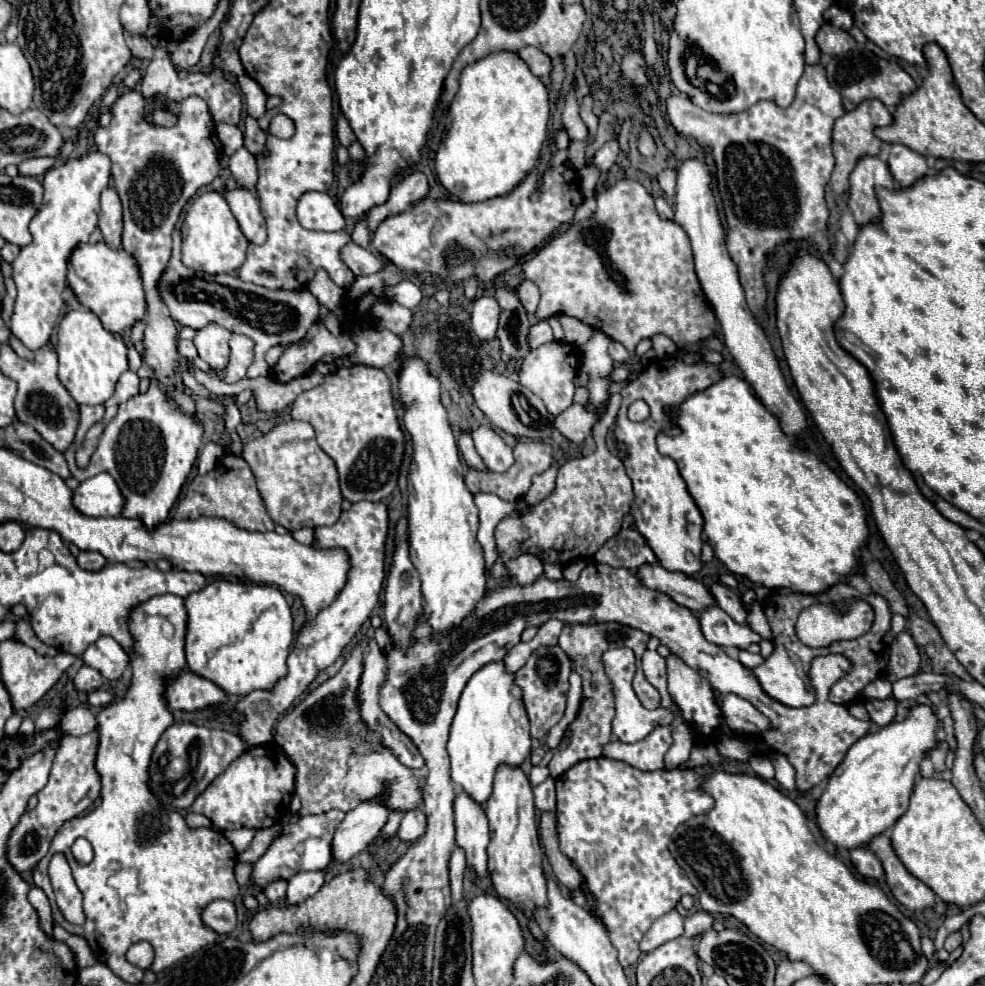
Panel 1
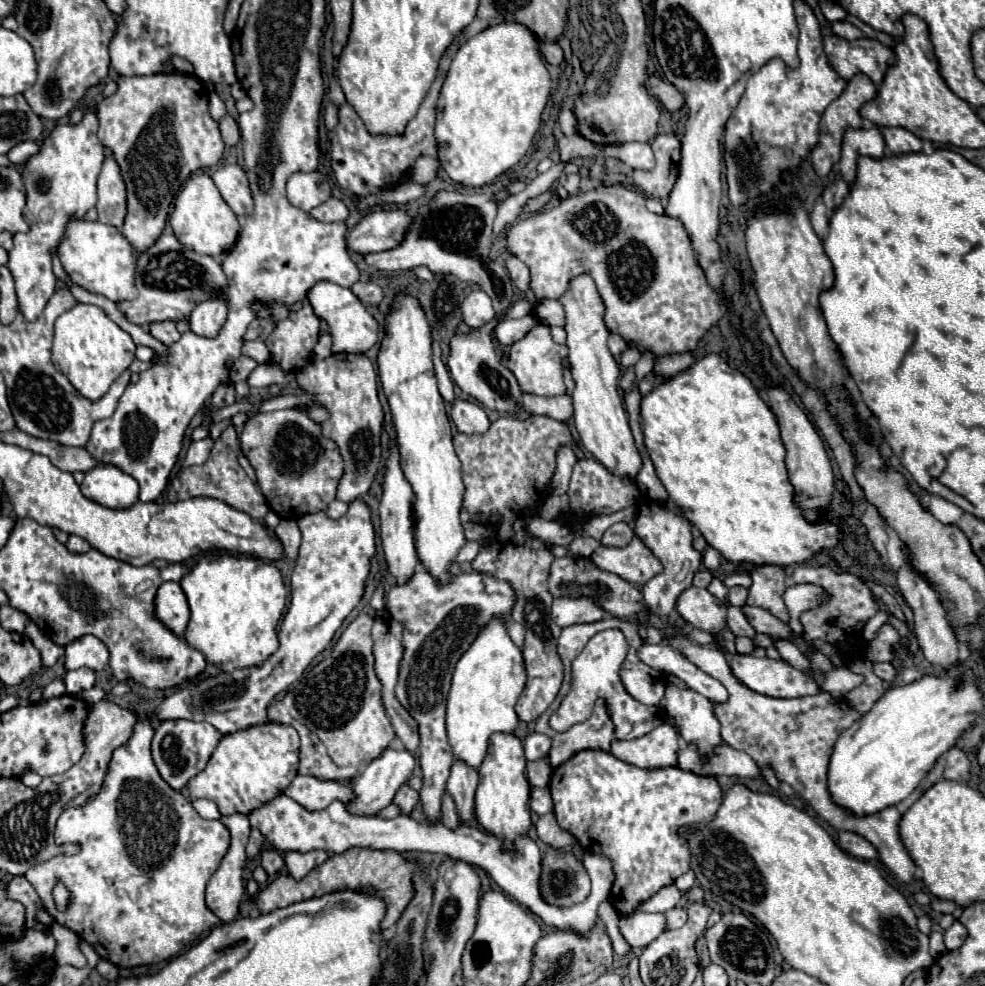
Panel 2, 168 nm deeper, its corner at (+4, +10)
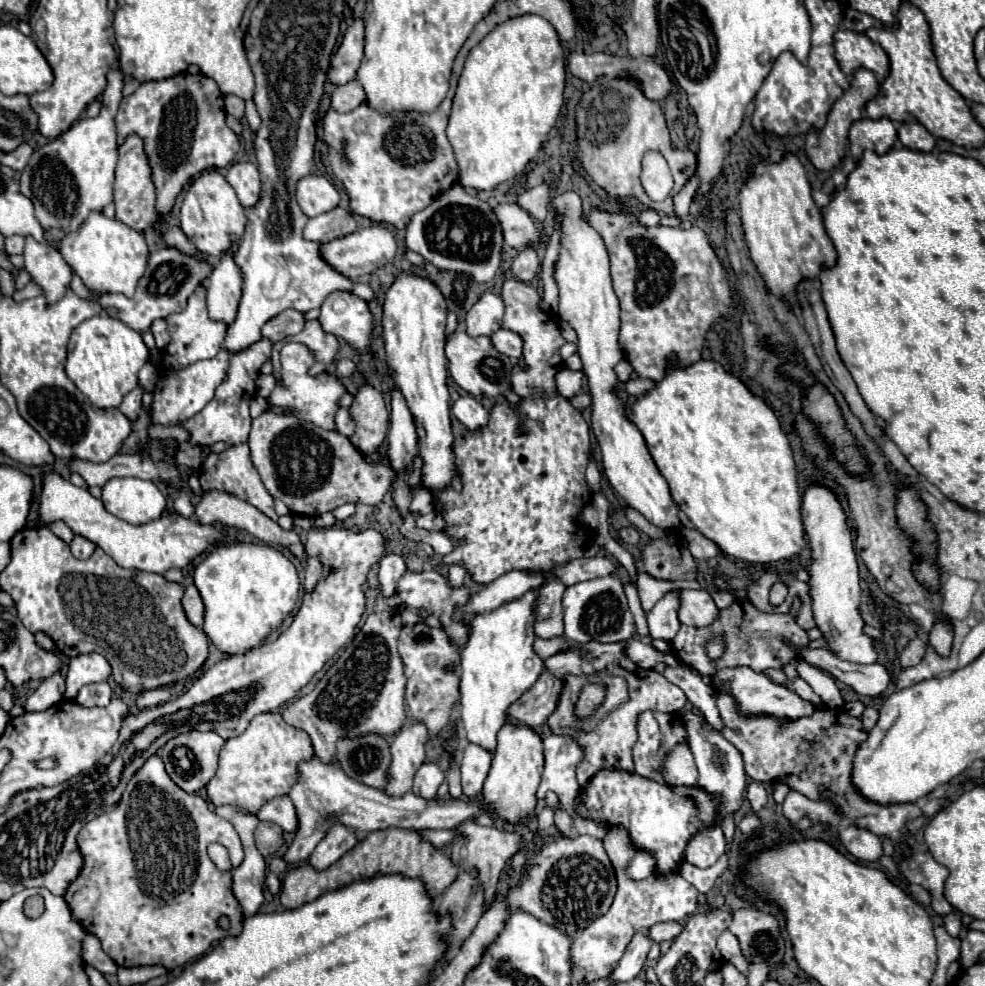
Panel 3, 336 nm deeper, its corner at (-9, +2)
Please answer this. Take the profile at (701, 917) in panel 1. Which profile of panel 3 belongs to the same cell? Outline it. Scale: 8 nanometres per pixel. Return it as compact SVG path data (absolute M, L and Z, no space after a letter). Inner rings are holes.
M662 922L662 924L654 924L650 928L650 938L656 942L664 942L664 940L674 940L680 932L682 932L684 924L680 922Z

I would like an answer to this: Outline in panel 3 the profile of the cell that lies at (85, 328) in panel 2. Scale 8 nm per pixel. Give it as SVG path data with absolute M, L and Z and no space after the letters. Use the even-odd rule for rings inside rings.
M100 314L84 320L74 328L68 342L68 362L66 374L76 384L76 388L98 408L116 408L122 398L136 388L138 372L148 360L148 348L142 336L124 326L120 320Z

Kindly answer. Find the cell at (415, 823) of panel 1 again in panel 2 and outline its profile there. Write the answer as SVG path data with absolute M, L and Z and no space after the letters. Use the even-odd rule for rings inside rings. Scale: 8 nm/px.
M407 782L397 790L395 794L397 804L401 804L401 808L405 808L405 814L411 814L411 810L415 808L415 804L419 802L419 792L413 790Z

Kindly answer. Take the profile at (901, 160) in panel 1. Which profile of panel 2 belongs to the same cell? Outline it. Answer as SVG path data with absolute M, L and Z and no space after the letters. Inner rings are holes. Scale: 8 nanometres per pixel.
M893 126L893 128L883 128L883 138L887 148L893 154L901 152L919 152L921 150L921 138L917 138L913 132Z

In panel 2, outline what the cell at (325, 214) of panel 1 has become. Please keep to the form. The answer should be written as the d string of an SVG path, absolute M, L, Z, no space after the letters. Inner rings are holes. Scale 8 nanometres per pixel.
M297 172L287 180L287 198L295 208L309 212L329 200L331 188L321 172Z

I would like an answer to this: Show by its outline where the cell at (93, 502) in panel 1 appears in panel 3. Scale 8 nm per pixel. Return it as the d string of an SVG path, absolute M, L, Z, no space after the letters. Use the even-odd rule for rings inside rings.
M112 478L102 488L106 510L130 524L144 524L164 512L166 500L158 486L140 478Z

